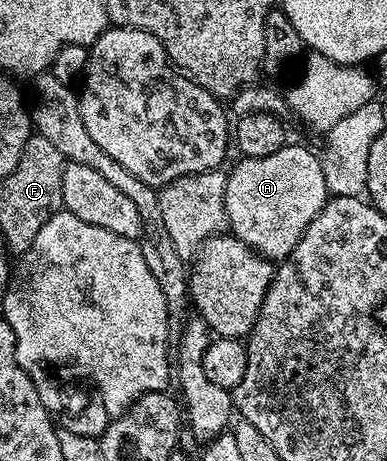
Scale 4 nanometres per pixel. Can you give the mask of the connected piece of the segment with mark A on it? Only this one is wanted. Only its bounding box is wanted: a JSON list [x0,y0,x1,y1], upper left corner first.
[225,143,330,262]

